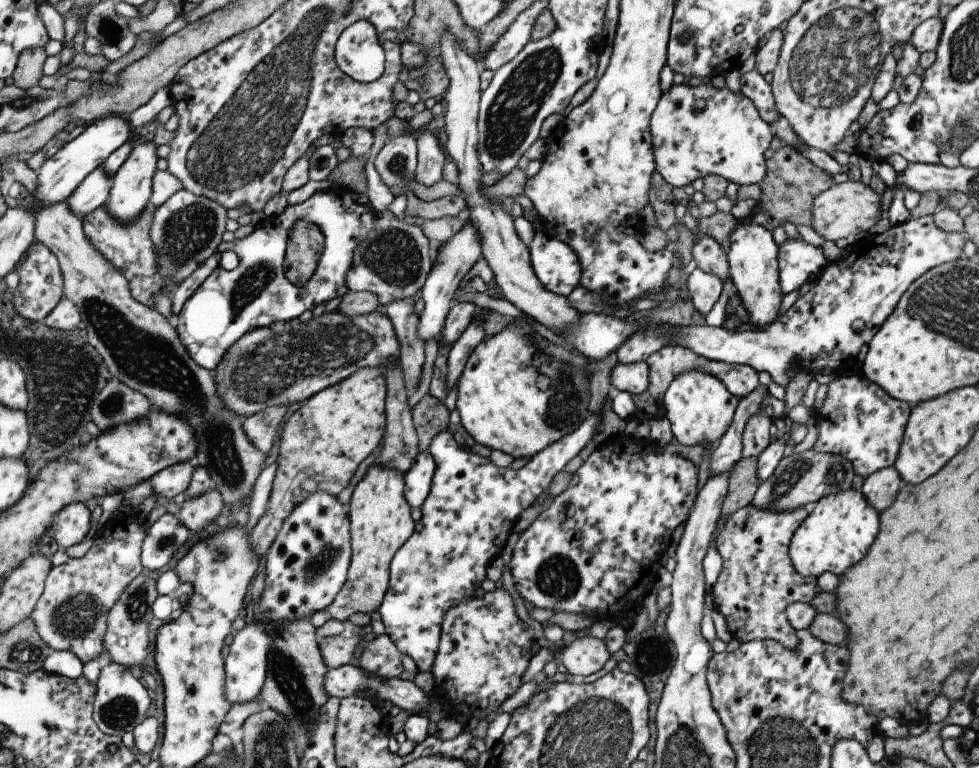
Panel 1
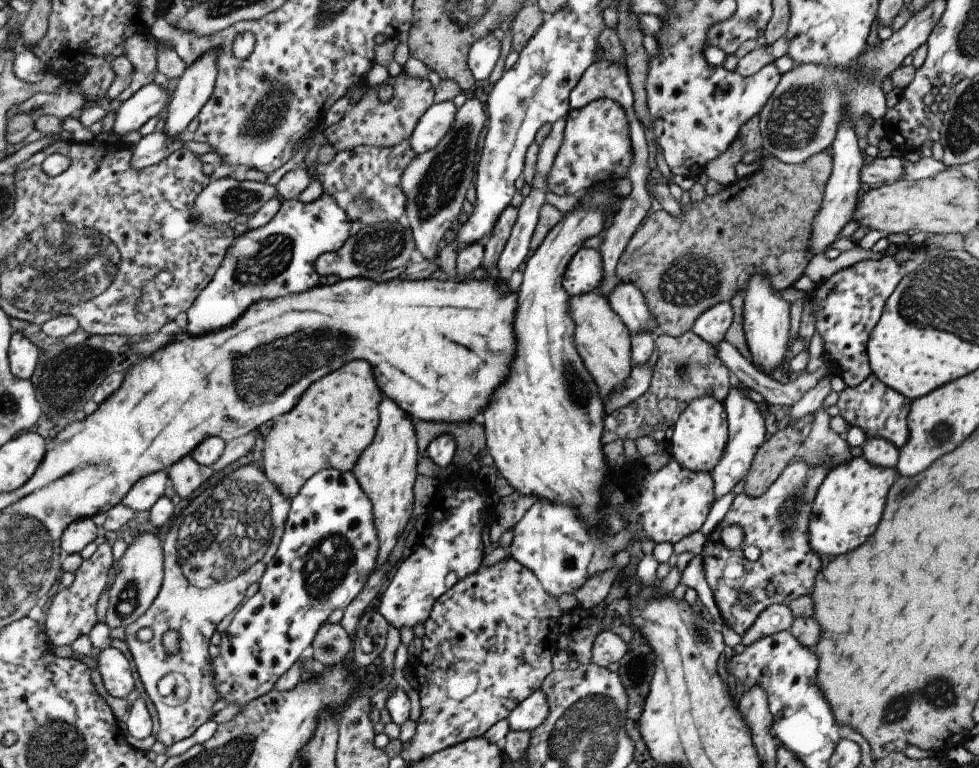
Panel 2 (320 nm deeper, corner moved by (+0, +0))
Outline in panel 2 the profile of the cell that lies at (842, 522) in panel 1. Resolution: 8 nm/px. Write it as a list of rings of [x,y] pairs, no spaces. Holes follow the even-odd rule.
[[[863,455],[833,467],[816,490],[808,520],[808,545],[819,556],[839,556],[861,546],[877,528],[885,494],[898,476],[895,467],[872,465]]]

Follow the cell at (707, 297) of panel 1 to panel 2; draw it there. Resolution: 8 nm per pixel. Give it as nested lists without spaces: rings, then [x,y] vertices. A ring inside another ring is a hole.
[[[719,303],[704,310],[690,328],[702,341],[708,342],[712,347],[723,340],[729,324],[731,324],[732,312],[729,303]]]

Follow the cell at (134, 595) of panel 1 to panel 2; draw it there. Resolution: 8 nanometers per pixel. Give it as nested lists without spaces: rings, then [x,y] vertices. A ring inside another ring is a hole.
[[[149,531],[133,535],[133,540],[127,545],[126,550],[118,559],[118,570],[113,584],[107,590],[107,610],[104,623],[110,628],[124,629],[128,624],[135,622],[159,592],[163,569],[162,546],[159,545],[157,536]]]

